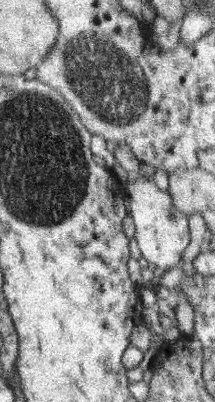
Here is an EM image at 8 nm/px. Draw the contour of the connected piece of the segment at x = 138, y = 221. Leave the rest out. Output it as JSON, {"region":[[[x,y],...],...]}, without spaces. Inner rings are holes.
{"region":[[[130,176],[125,182],[126,202],[135,226],[135,239],[138,242],[144,262],[152,262],[157,268],[171,270],[181,264],[187,246],[191,244],[189,215],[182,213],[173,202],[172,196],[159,190],[151,176]]]}

